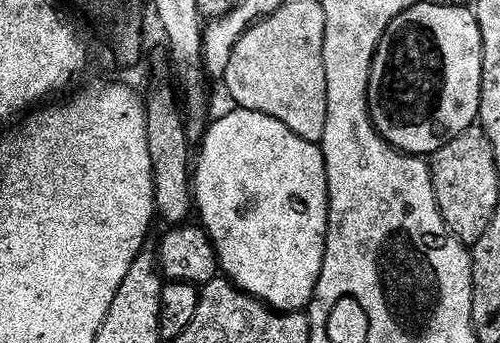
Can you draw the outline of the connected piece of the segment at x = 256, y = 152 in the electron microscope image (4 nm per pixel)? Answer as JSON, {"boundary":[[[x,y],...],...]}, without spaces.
{"boundary":[[[236,107],[234,111],[225,113],[216,124],[214,121],[208,127],[193,164],[193,208],[197,213],[198,223],[209,234],[217,250],[222,275],[235,287],[248,292],[254,300],[263,301],[267,307],[274,308],[277,312],[302,312],[310,305],[313,294],[317,290],[317,278],[321,278],[321,266],[325,258],[329,186],[322,147],[313,142],[305,142],[305,138],[293,134],[293,130],[285,126],[285,122],[277,122],[277,118],[269,118],[269,114],[257,114],[253,110],[245,110],[241,107]]]}

